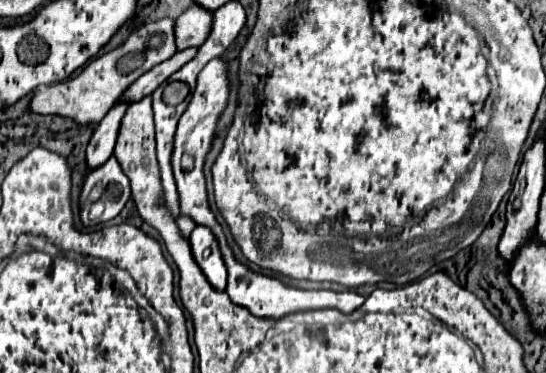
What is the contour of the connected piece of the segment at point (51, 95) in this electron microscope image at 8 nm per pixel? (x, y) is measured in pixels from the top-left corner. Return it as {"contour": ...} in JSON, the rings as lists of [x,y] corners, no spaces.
{"contour":[[[158,19],[146,23],[138,27],[134,33],[130,33],[130,37],[122,45],[90,61],[78,77],[72,77],[56,85],[38,87],[34,91],[34,97],[30,99],[30,111],[38,115],[64,115],[66,119],[72,119],[82,127],[96,127],[100,119],[104,119],[104,115],[114,107],[116,99],[128,89],[128,85],[132,85],[154,65],[170,59],[174,53],[174,21]]]}

